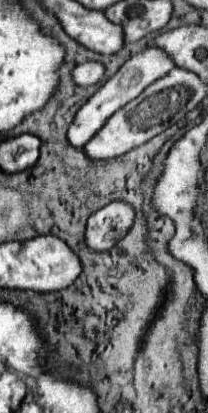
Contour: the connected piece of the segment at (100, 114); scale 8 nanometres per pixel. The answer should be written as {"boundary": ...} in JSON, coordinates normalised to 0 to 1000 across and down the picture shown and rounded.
{"boundary":[[[760,111],[750,116],[702,116],[673,131],[635,136],[538,189],[519,189],[500,199],[500,208],[423,242],[423,252],[404,252],[404,262],[385,262],[385,271],[365,276],[356,300],[327,310],[337,349],[346,354],[423,349],[462,329],[462,320],[519,295],[519,281],[538,281],[548,271],[596,262],[615,252],[615,242],[644,242],[654,232],[673,232],[731,199],[750,199],[760,189],[798,184],[837,165],[846,165],[837,145],[779,116],[760,116]]]}

